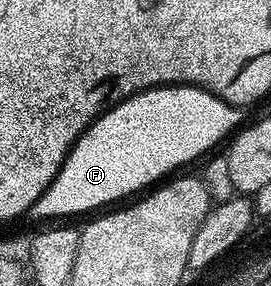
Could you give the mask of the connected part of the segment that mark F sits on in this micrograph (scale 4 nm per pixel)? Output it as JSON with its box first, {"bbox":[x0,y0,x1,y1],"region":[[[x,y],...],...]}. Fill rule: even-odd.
{"bbox":[29,86,243,220],"region":[[[197,86],[147,88],[135,96],[129,96],[121,104],[115,104],[114,107],[106,109],[82,133],[81,138],[74,143],[69,155],[66,156],[57,178],[53,180],[41,198],[31,206],[29,217],[44,220],[90,212],[93,208],[105,209],[110,206],[105,206],[105,204],[110,204],[113,200],[122,200],[133,192],[141,193],[157,185],[163,178],[177,173],[179,171],[177,168],[181,164],[192,163],[197,156],[202,156],[209,148],[216,147],[222,139],[225,141],[243,123],[242,112],[241,107],[224,102],[213,92]]]}

